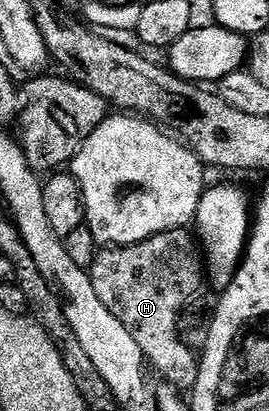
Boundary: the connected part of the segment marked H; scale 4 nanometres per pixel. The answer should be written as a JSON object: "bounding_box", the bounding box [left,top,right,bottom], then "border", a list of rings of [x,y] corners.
{"bounding_box":[90,228,206,391],"border":[[[187,228],[167,229],[165,233],[154,233],[143,239],[133,240],[136,241],[133,245],[120,245],[117,249],[101,248],[90,270],[98,299],[102,299],[102,303],[106,303],[107,309],[110,310],[110,315],[118,315],[126,331],[134,335],[138,347],[142,347],[145,362],[155,372],[157,369],[168,380],[165,382],[177,391],[190,391],[196,386],[200,370],[197,354],[182,344],[178,331],[180,312],[197,293],[201,292],[206,281],[206,262],[202,256],[201,246],[197,238],[188,232]]]}

